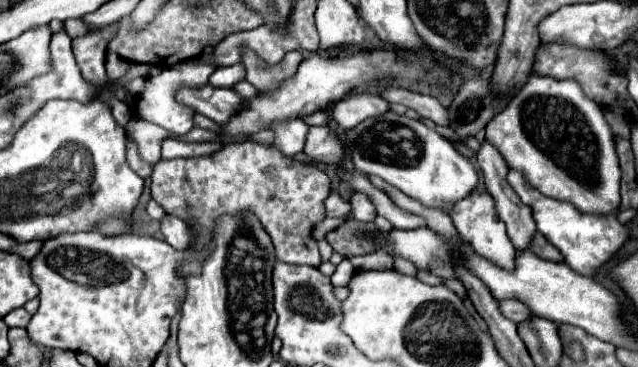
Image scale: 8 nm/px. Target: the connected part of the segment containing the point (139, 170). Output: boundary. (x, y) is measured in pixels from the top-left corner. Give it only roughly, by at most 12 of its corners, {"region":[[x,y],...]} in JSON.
{"region":[[129,139],[129,165],[131,169],[145,179],[151,177],[153,167],[139,159],[137,145]]}

